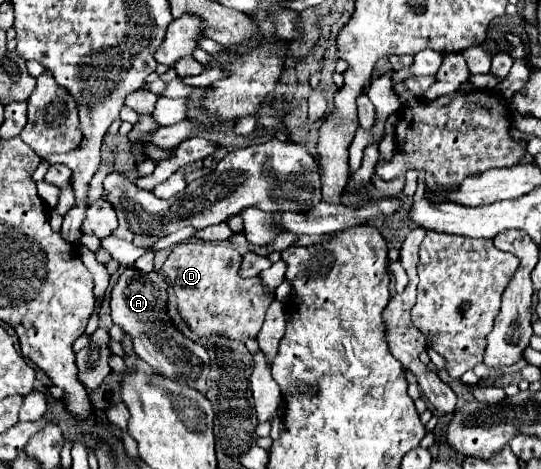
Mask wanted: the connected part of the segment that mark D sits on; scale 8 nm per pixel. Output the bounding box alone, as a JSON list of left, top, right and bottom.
[163,243,275,343]

